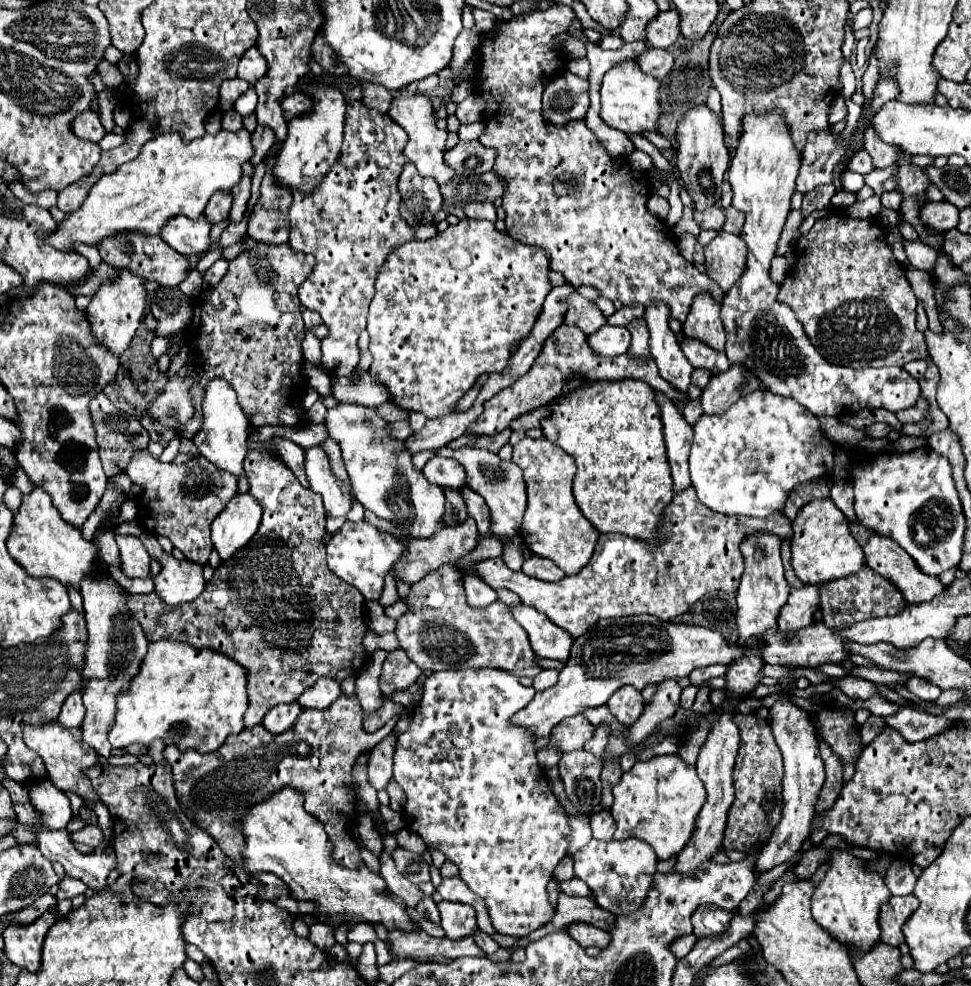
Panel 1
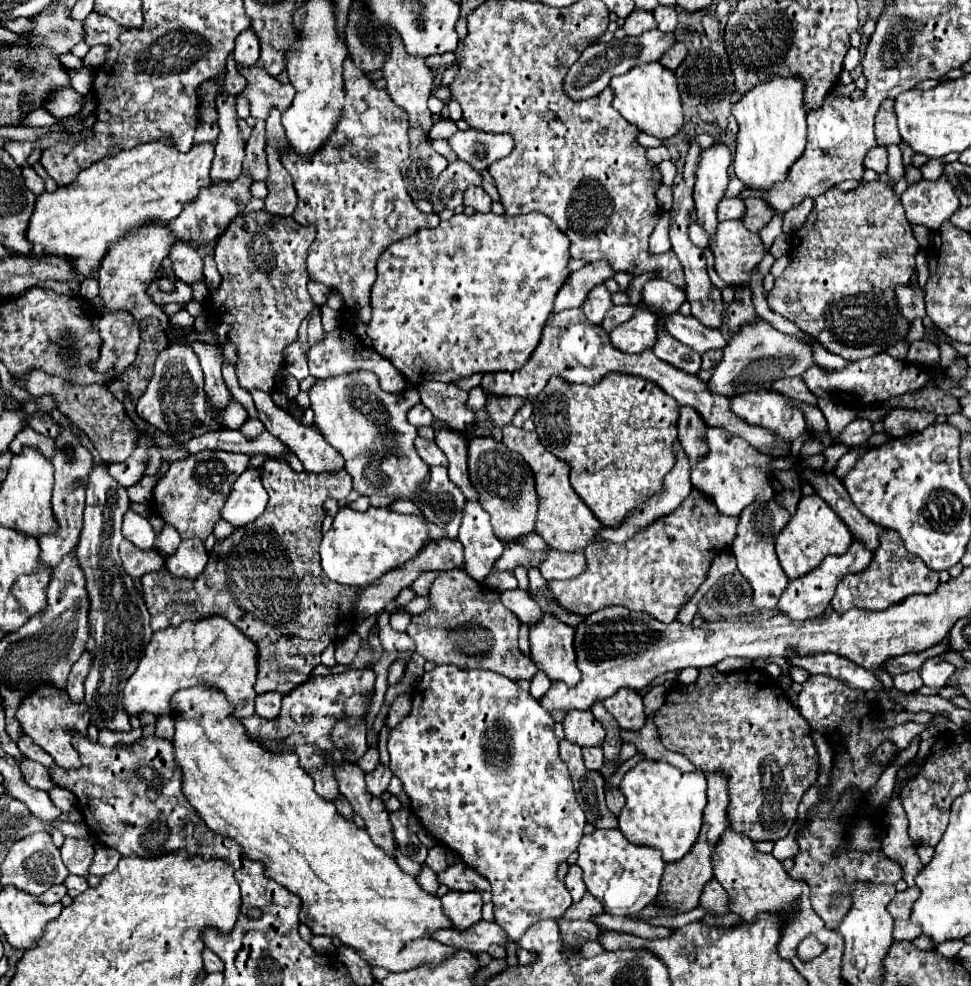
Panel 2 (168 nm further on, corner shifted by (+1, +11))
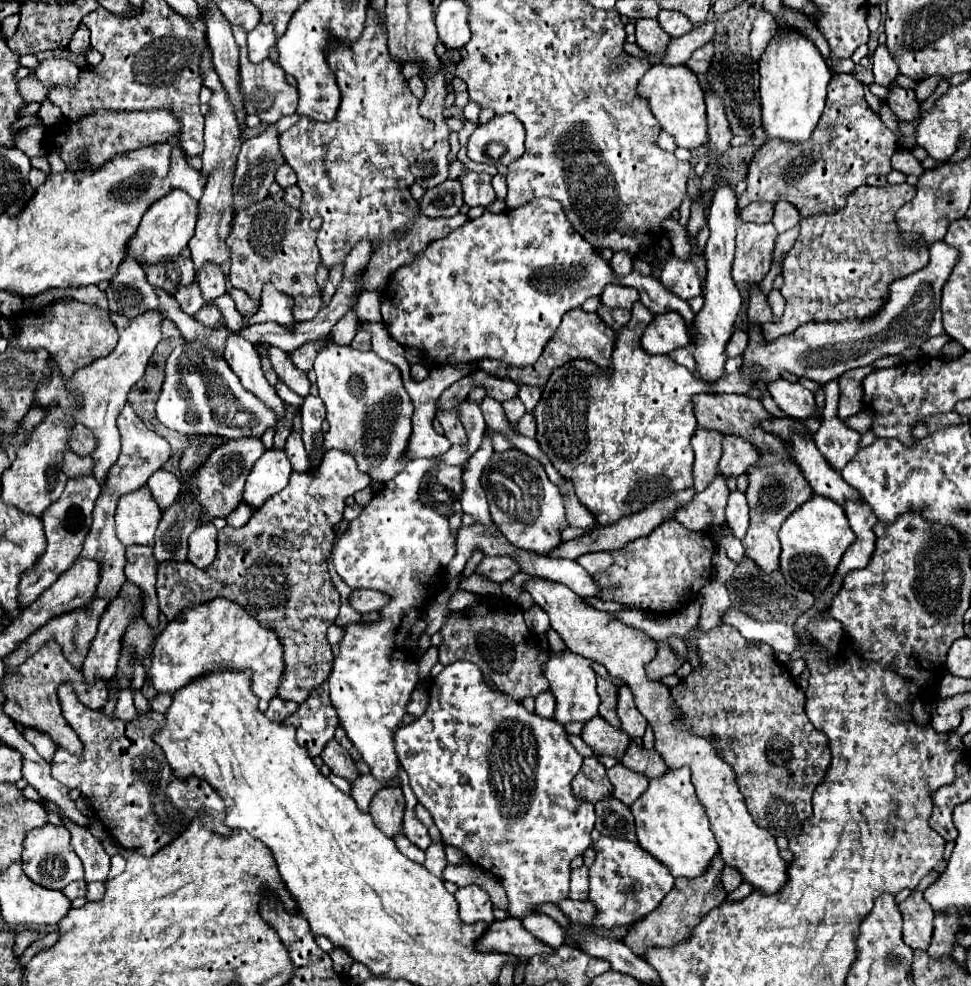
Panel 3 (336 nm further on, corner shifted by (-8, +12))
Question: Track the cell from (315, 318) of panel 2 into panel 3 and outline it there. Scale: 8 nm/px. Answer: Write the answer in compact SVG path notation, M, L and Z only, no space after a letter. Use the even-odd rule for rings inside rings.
M313 340L313 342L297 348L297 352L293 352L293 364L299 370L309 372L313 368L313 362L315 362L321 348L323 348L323 340Z

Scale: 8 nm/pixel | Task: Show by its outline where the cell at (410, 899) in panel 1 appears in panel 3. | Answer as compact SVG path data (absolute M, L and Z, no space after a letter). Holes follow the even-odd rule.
M329 740L329 744L321 752L321 758L331 768L333 774L345 778L347 782L355 782L361 776L349 752L345 752L345 748L341 748L341 744L337 744L335 740Z

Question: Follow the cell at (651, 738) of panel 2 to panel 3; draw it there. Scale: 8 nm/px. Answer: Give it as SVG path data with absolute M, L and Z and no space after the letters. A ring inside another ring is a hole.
M635 742L629 744L625 756L621 758L623 766L629 766L633 772L645 774L647 778L657 778L663 776L667 772L665 760L661 758L661 754L653 748L653 750L645 750L641 746L637 746Z

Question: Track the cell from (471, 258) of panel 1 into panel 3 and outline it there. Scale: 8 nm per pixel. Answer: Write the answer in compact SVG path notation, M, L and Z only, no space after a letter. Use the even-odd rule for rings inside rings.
M549 198L533 200L523 208L505 210L499 214L485 212L483 216L465 222L449 236L429 244L415 256L411 264L405 264L393 272L387 288L381 294L381 316L393 340L405 348L415 348L421 360L431 368L463 366L467 362L477 364L483 358L525 368L537 362L545 344L559 328L561 316L567 310L579 308L587 298L599 296L603 286L609 282L637 288L643 306L653 314L675 310L683 316L689 332L693 334L695 314L685 300L673 296L663 284L659 284L659 280L641 276L639 272L631 272L629 276L615 280L609 264L601 260L597 250L569 224L561 204Z

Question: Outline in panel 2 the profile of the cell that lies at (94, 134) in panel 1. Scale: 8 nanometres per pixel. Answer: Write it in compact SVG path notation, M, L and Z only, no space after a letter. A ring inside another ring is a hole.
M72 87L68 89L56 89L56 93L52 93L52 97L48 97L48 105L44 105L44 109L62 119L62 117L72 117L76 115L84 105L84 97L80 93L76 93Z

